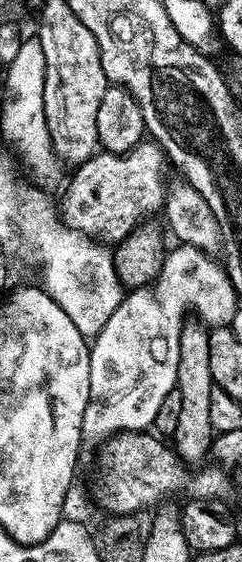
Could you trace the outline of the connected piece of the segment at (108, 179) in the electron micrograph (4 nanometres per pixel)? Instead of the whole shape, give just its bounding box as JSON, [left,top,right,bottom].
[61,140,169,244]

